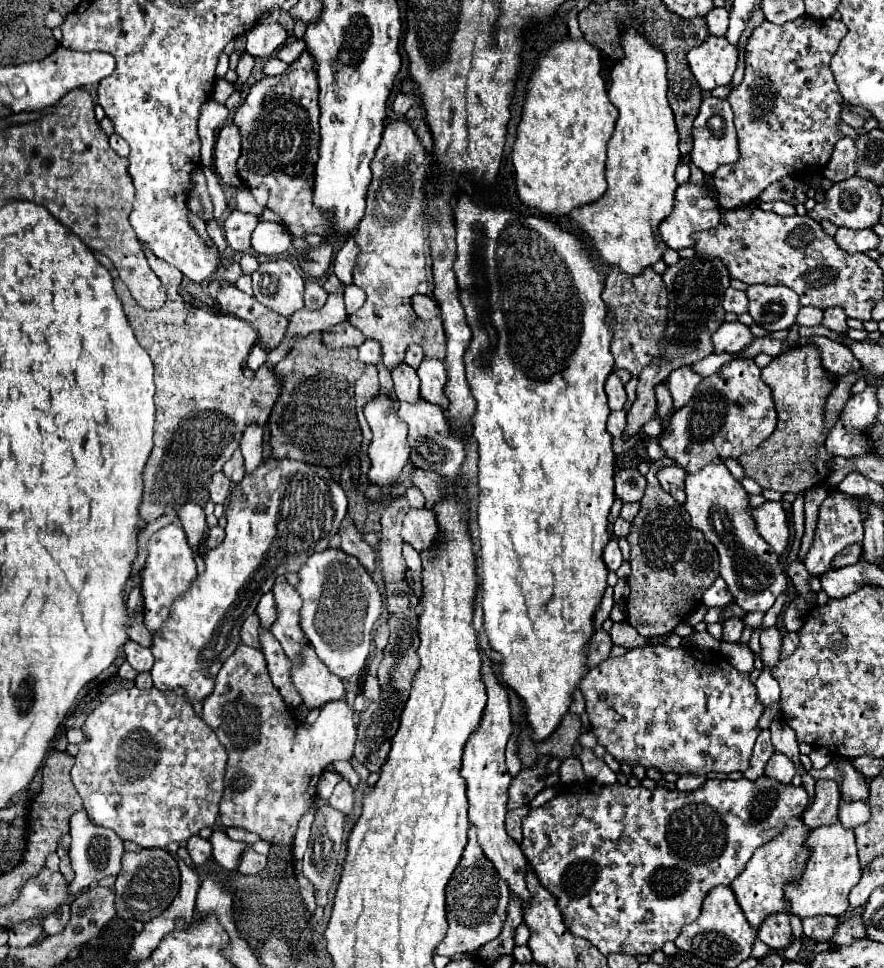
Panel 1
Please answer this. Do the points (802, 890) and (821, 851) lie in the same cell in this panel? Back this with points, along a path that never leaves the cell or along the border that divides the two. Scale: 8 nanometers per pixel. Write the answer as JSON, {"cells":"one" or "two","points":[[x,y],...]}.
{"cells":"one","points":[[824,869]]}

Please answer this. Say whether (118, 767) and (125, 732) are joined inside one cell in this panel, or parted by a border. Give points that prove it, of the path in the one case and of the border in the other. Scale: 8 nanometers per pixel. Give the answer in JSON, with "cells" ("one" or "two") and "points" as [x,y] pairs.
{"cells":"one","points":[[113,749]]}

